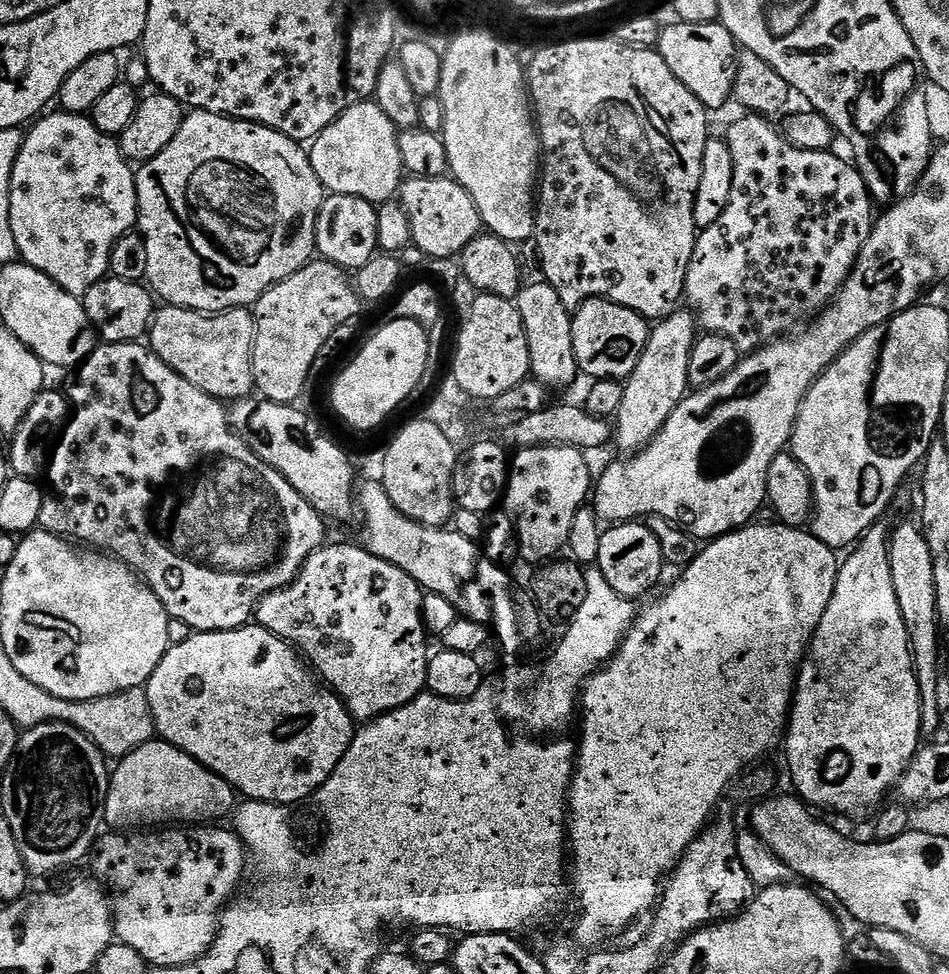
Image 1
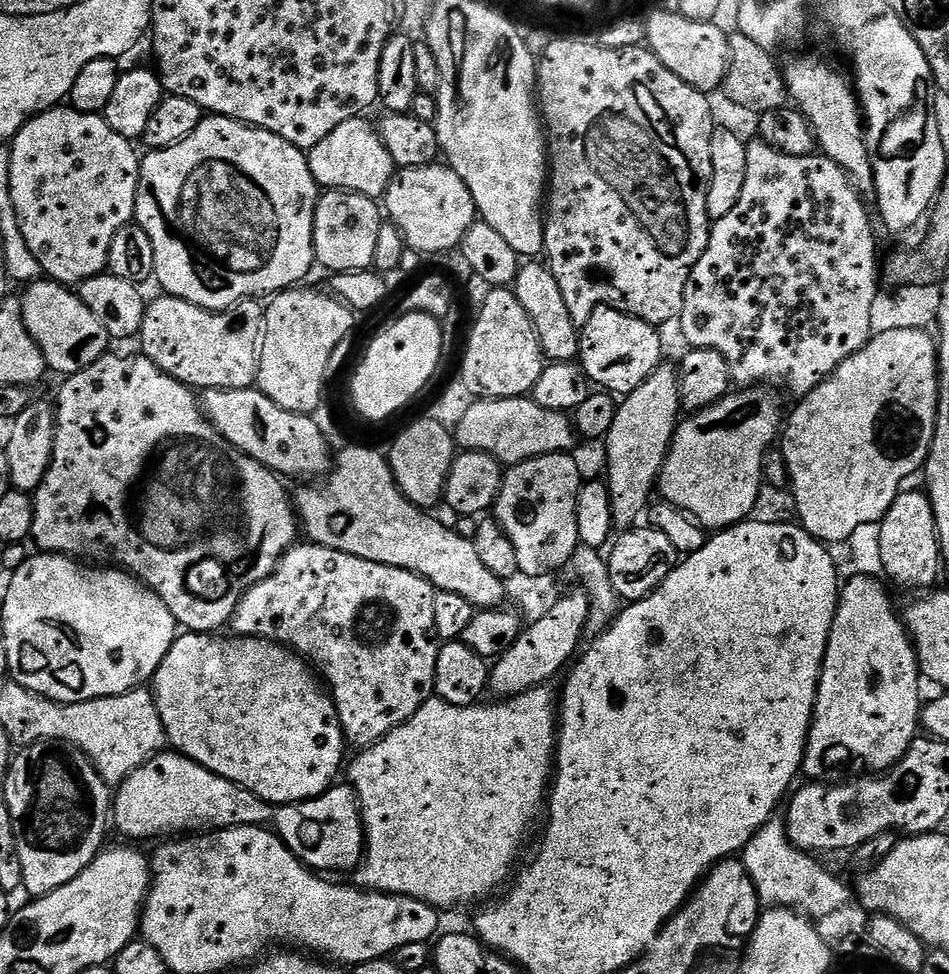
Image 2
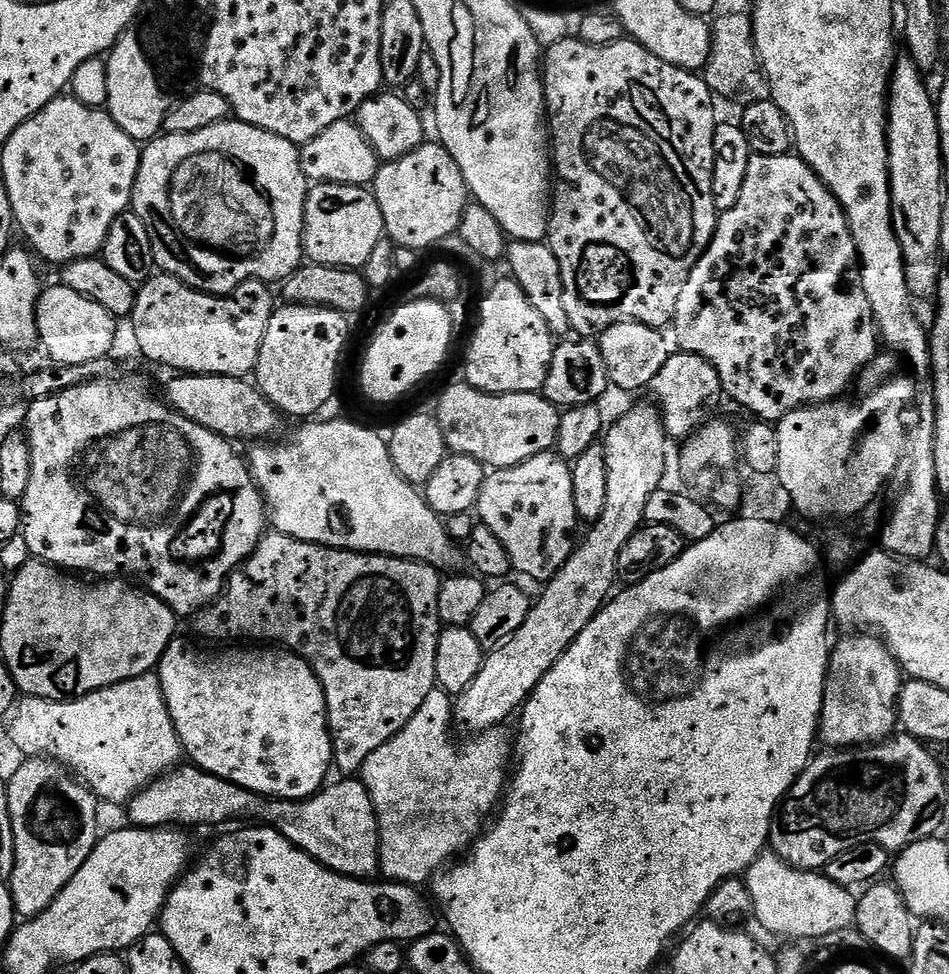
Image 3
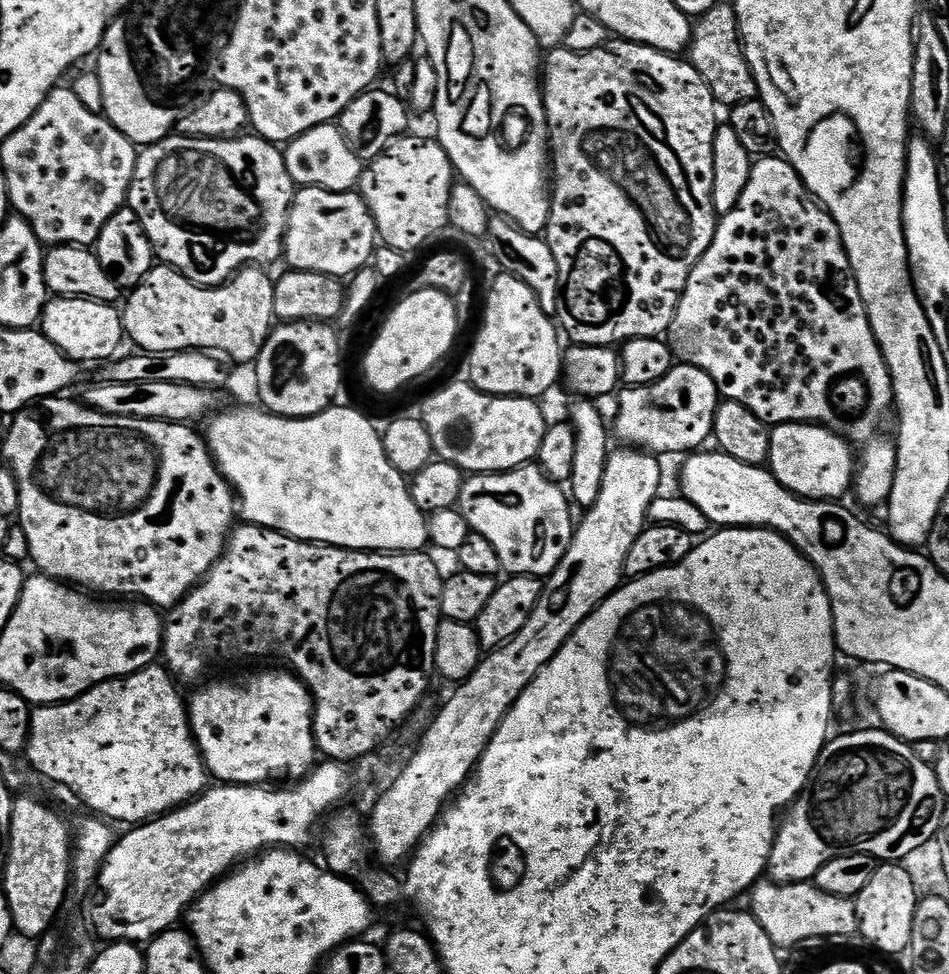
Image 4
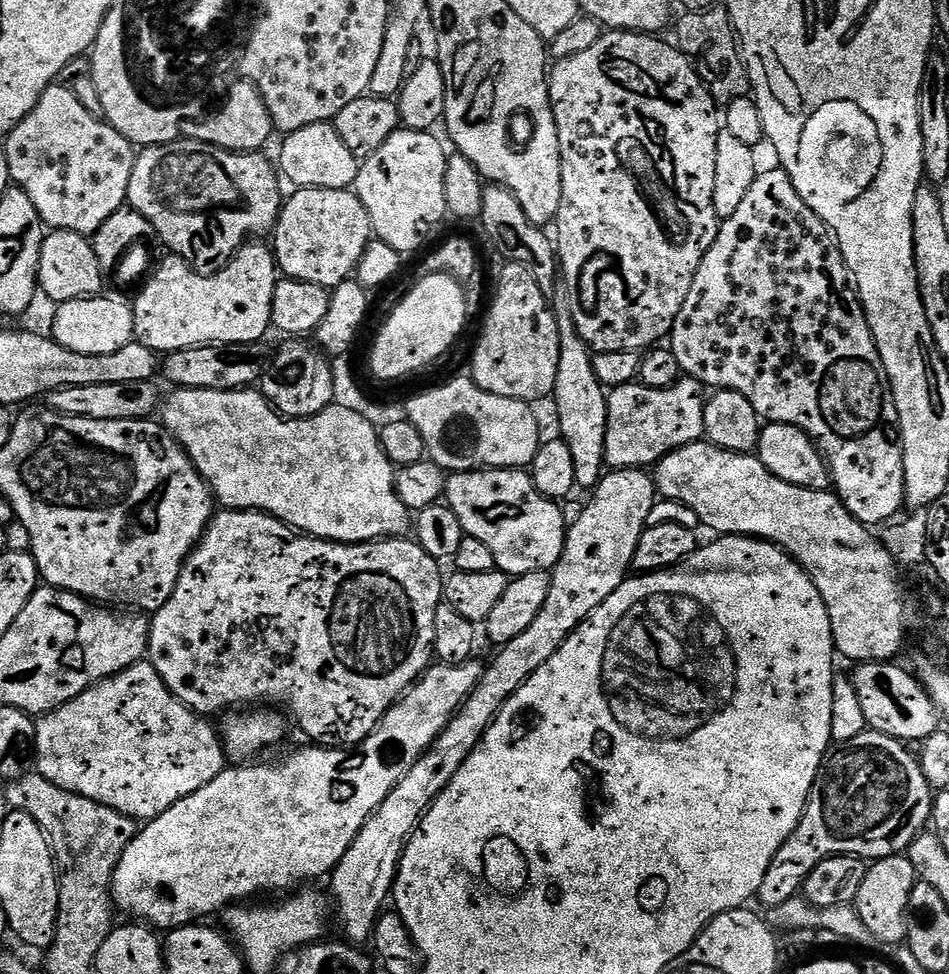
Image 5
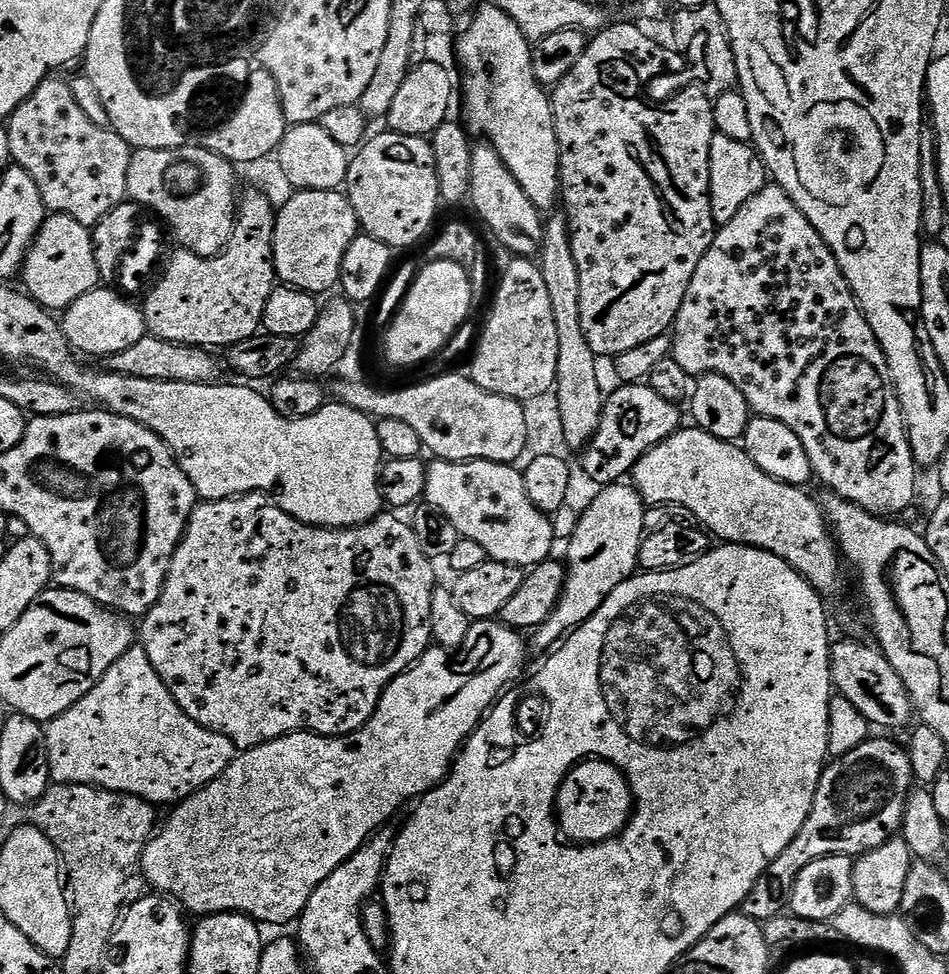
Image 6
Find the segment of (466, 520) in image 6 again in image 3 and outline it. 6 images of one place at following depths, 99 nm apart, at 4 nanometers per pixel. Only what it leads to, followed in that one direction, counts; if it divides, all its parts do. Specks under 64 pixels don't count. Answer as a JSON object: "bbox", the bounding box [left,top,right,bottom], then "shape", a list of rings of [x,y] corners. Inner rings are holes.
{"bbox":[474,451,578,582],"shape":[[[555,451],[543,452],[518,466],[497,468],[484,477],[484,485],[478,494],[474,509],[479,523],[494,530],[494,538],[506,546],[513,569],[532,580],[547,582],[556,575],[560,567],[571,558],[574,551],[574,539],[578,517],[574,506],[574,482],[569,461],[557,456]]]}

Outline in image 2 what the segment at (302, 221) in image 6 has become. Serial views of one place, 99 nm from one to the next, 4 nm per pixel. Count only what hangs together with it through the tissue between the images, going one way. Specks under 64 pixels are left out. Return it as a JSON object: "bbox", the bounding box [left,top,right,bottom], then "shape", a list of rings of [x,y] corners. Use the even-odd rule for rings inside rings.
{"bbox":[314,190,382,273],"shape":[[[328,190],[321,195],[314,214],[314,250],[316,264],[329,268],[329,273],[369,271],[374,262],[378,230],[382,223],[382,208],[371,196],[357,192]]]}

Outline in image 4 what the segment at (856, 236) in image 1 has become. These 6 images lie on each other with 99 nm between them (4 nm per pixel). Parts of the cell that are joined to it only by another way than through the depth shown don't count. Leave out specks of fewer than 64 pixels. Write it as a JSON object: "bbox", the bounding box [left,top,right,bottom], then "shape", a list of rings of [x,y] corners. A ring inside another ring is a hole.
{"bbox":[666,154,896,508],"shape":[[[773,154],[757,159],[752,165],[750,182],[746,182],[746,190],[742,190],[742,198],[738,198],[738,206],[730,210],[730,214],[719,217],[716,233],[702,258],[688,275],[688,284],[680,299],[678,310],[672,319],[672,326],[666,336],[672,349],[672,355],[679,363],[698,366],[698,370],[706,370],[710,378],[714,378],[714,386],[718,386],[724,400],[733,400],[758,414],[770,426],[778,424],[821,424],[831,432],[844,437],[849,444],[859,449],[858,475],[854,480],[854,496],[868,508],[887,505],[888,495],[894,486],[894,470],[896,469],[896,440],[884,433],[884,423],[888,420],[888,411],[893,411],[892,376],[884,361],[882,350],[872,333],[868,307],[862,302],[862,294],[858,290],[856,276],[852,273],[850,258],[844,249],[840,237],[840,227],[834,222],[816,197],[809,192],[802,178],[790,166],[788,161]]]}

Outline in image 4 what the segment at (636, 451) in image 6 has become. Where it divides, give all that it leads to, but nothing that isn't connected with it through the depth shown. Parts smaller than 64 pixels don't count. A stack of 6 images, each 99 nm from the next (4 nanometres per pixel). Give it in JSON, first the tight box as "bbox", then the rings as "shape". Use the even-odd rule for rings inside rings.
{"bbox":[614,363,722,454],"shape":[[[677,363],[673,368],[670,369],[665,376],[658,382],[653,384],[643,384],[637,388],[631,386],[625,387],[623,391],[619,393],[620,401],[616,404],[616,428],[614,424],[614,436],[620,439],[619,443],[624,446],[635,446],[645,452],[650,452],[653,454],[661,454],[660,452],[684,452],[683,454],[692,454],[697,450],[703,449],[704,444],[713,439],[712,427],[714,426],[714,418],[716,417],[716,411],[718,406],[722,402],[722,397],[718,386],[714,386],[714,378],[710,378],[710,374],[706,374],[706,370],[698,370],[698,366],[690,366],[689,364]]]}

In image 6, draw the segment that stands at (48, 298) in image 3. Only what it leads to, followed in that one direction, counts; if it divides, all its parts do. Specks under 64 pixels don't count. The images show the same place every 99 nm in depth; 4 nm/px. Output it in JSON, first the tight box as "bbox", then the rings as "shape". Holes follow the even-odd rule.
{"bbox":[62,286,146,358],"shape":[[[97,286],[93,292],[82,294],[78,302],[63,309],[62,327],[64,337],[77,353],[88,356],[107,358],[126,350],[126,346],[134,346],[146,334],[144,313],[136,308],[131,299],[108,286]]]}

